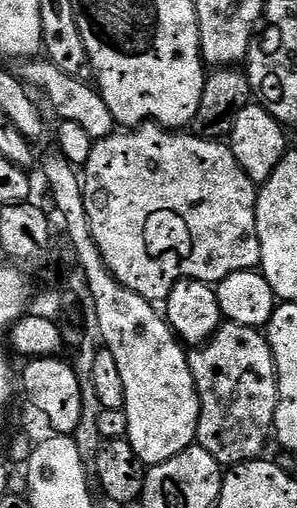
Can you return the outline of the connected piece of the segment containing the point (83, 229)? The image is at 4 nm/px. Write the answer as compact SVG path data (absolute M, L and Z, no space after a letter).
M53 150L50 156L45 156L42 160L40 157L39 170L43 174L47 174L52 207L54 209L57 207L58 214L65 219L65 228L69 231L69 240L73 243L74 254L77 255L78 262L76 263L86 274L87 296L93 299L91 312L98 318L101 343L111 350L111 354L115 354L115 363L119 366L123 378L123 390L125 391L123 411L127 414L129 445L135 450L135 454L139 454L139 458L146 466L167 462L171 458L175 458L175 454L194 447L197 439L197 423L201 413L201 403L193 375L189 369L186 349L174 336L164 315L158 309L156 312L153 309L156 307L150 301L135 294L135 290L127 290L127 286L119 283L103 262L103 254L99 254L99 246L95 246L95 234L91 234L91 218L87 218L85 189L78 169L70 164L68 158L61 155L60 151Z

